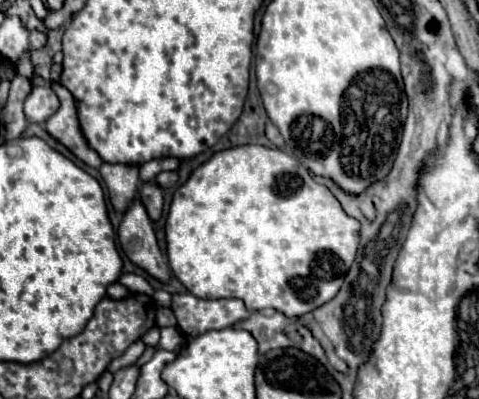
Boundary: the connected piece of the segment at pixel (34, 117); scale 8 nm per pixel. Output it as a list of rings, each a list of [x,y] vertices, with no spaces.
[[[49,86],[33,88],[33,92],[25,100],[25,116],[27,122],[45,122],[59,110],[59,98]]]

